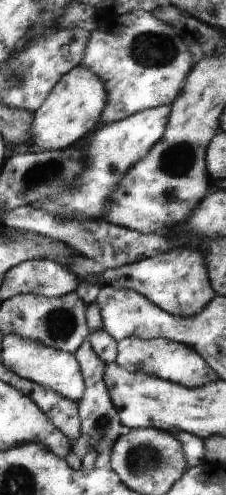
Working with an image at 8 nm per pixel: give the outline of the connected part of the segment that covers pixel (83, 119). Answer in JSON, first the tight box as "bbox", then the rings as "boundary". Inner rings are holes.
{"bbox":[32,65,108,150],"boundary":[[[80,65],[60,77],[42,106],[34,113],[32,147],[36,150],[69,149],[92,133],[101,123],[101,114],[108,104],[105,82],[89,67]]]}

